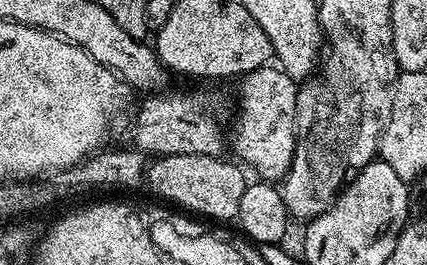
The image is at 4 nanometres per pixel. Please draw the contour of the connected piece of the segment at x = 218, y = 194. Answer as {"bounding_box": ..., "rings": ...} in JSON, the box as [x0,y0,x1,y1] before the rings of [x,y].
{"bounding_box":[144,154,248,221],"rings":[[[196,154],[161,156],[155,159],[156,162],[149,171],[145,171],[144,184],[147,184],[160,199],[171,200],[172,203],[179,204],[198,216],[207,216],[210,220],[233,221],[240,210],[240,200],[244,198],[248,177],[237,163],[229,164],[222,159]]]}

